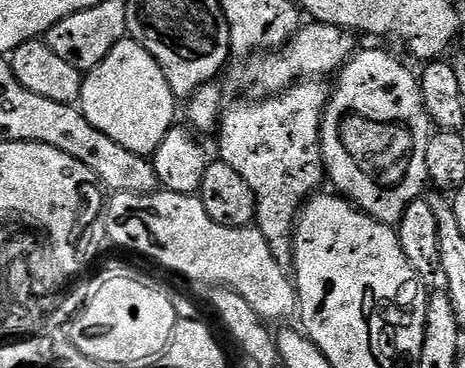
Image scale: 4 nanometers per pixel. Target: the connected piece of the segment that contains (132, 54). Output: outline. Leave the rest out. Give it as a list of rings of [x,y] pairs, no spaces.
[[[130,37],[118,41],[118,45],[114,45],[114,49],[106,53],[104,60],[84,75],[78,106],[86,121],[94,125],[94,129],[102,129],[102,133],[106,133],[110,141],[118,141],[122,149],[130,149],[145,157],[151,157],[156,152],[158,145],[162,145],[162,137],[166,137],[166,133],[177,122],[178,100],[170,89],[158,61],[154,61],[154,57],[150,57],[150,53],[146,53],[146,49],[142,49],[142,45],[138,45]]]

